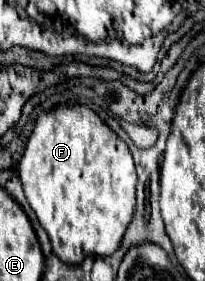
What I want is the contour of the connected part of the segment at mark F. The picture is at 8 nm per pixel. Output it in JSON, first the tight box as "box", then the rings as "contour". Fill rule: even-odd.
{"box":[19,106,135,264],"contour":[[[59,106],[43,112],[27,140],[23,160],[19,162],[19,178],[25,196],[47,230],[53,252],[65,264],[81,264],[87,256],[111,256],[123,240],[127,226],[135,214],[135,166],[127,144],[87,106]]]}

